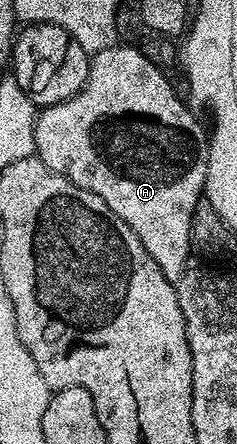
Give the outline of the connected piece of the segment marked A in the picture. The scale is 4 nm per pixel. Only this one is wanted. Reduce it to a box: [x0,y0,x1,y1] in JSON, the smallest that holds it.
[35,45,208,280]

